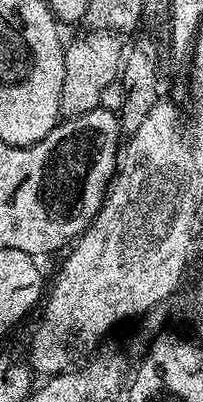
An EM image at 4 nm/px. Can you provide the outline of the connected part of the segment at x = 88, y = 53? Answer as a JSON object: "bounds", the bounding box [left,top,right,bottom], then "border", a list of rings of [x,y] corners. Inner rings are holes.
{"bounds":[59,30,124,120],"border":[[[103,30],[88,31],[65,46],[64,71],[59,111],[63,120],[88,114],[99,108],[102,92],[117,80],[124,58],[124,46],[115,34]]]}

